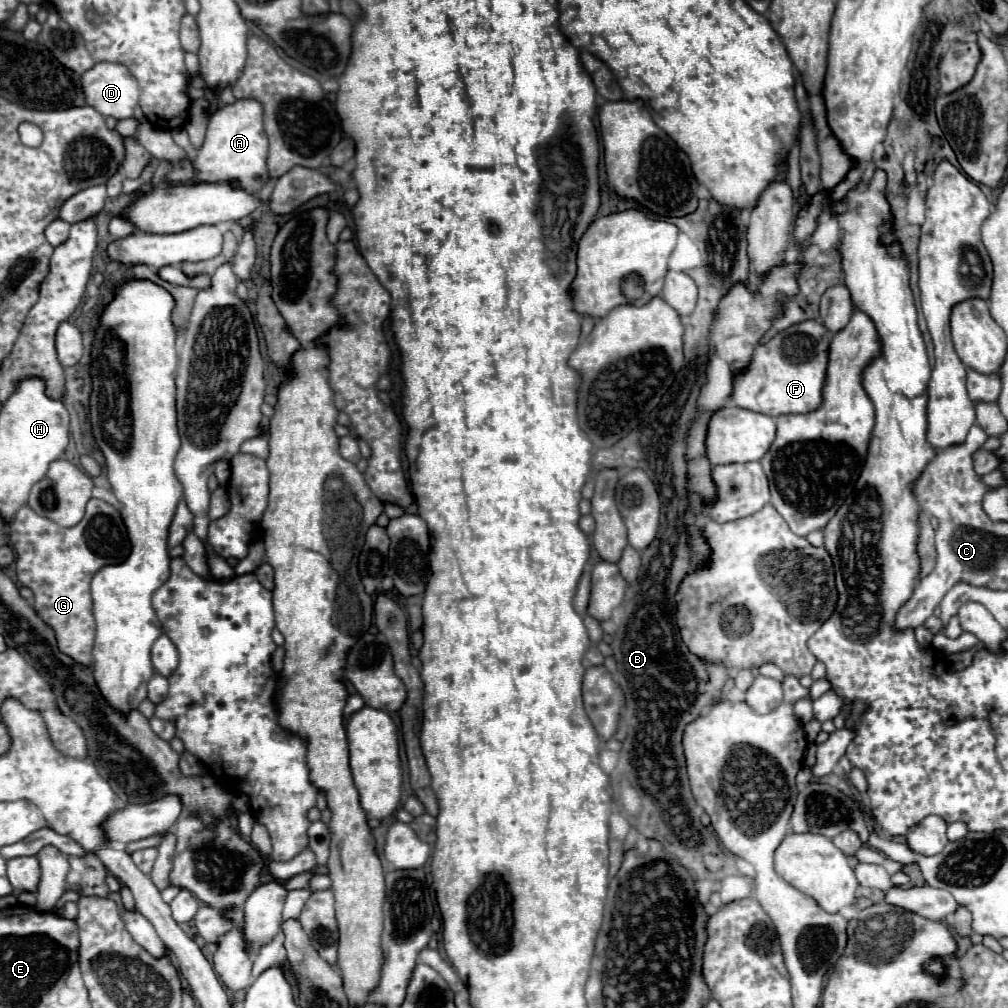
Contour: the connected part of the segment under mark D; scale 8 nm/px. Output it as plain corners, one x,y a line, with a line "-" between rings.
95,63
95,67
81,75
81,87
87,105
95,107
101,115
115,119
133,117
133,109
139,101
139,85
125,65

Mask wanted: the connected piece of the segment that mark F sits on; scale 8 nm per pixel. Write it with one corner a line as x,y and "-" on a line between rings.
803,321
777,333
769,343
755,349
749,371
735,377
733,401
743,409
771,417
819,409
823,403
829,345
831,333
817,321

